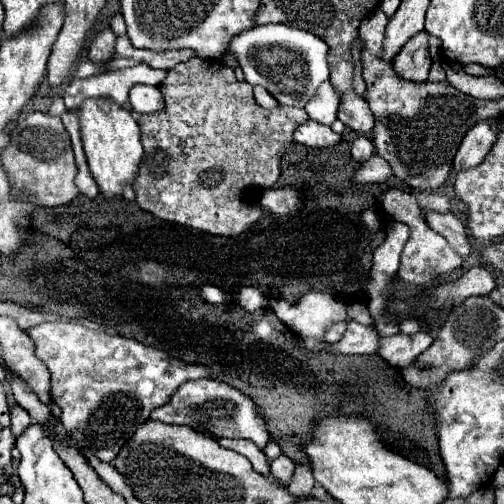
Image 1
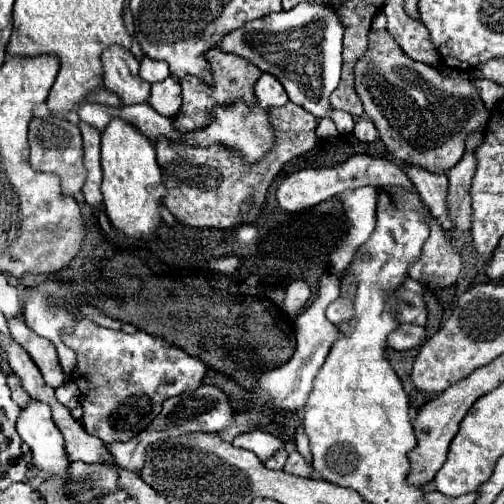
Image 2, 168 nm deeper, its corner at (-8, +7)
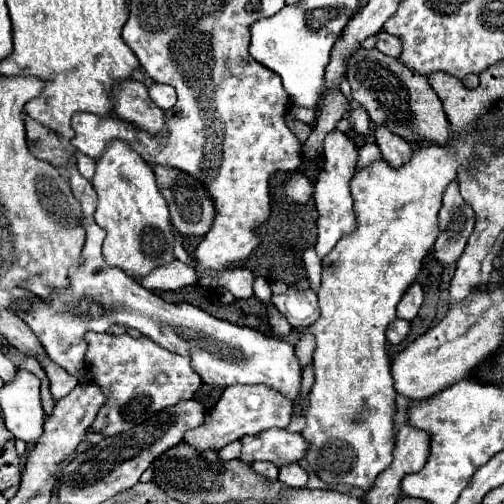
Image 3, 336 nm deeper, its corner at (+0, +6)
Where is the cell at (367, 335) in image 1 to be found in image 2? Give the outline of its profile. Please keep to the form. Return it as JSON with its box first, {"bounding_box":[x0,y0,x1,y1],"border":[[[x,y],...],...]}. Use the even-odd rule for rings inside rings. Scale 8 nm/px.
{"bounding_box":[218,275,340,441],"border":[[[324,275],[318,281],[318,297],[314,299],[314,303],[296,319],[296,351],[292,355],[292,359],[288,363],[284,363],[282,367],[276,367],[272,371],[264,371],[264,375],[258,377],[258,383],[254,387],[254,397],[250,399],[250,407],[244,413],[236,413],[234,423],[228,429],[222,429],[218,435],[224,441],[232,441],[236,435],[242,435],[246,431],[256,429],[258,425],[264,425],[266,413],[274,415],[274,413],[298,413],[304,409],[306,399],[312,391],[314,379],[332,347],[332,343],[338,339],[338,331],[336,325],[332,325],[326,319],[326,307],[340,295],[340,279],[336,275]]]}

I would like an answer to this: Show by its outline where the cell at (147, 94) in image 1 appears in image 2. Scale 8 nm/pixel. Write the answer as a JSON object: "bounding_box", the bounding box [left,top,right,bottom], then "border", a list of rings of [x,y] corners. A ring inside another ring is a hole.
{"bounding_box":[148,77,182,117],"border":[[[168,77],[160,83],[154,83],[152,85],[152,93],[150,93],[150,99],[148,103],[160,113],[160,115],[166,115],[166,117],[174,117],[182,105],[182,87],[176,79]]]}

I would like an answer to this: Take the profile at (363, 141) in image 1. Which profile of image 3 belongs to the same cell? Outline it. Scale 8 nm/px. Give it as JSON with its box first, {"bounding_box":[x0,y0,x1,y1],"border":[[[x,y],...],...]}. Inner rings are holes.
{"bounding_box":[348,108,370,136],"border":[[[354,108],[354,110],[350,110],[348,120],[350,120],[352,132],[356,132],[356,134],[360,134],[360,136],[366,136],[366,134],[368,134],[368,130],[370,130],[370,118],[368,118],[368,114],[366,114],[364,108]]]}

